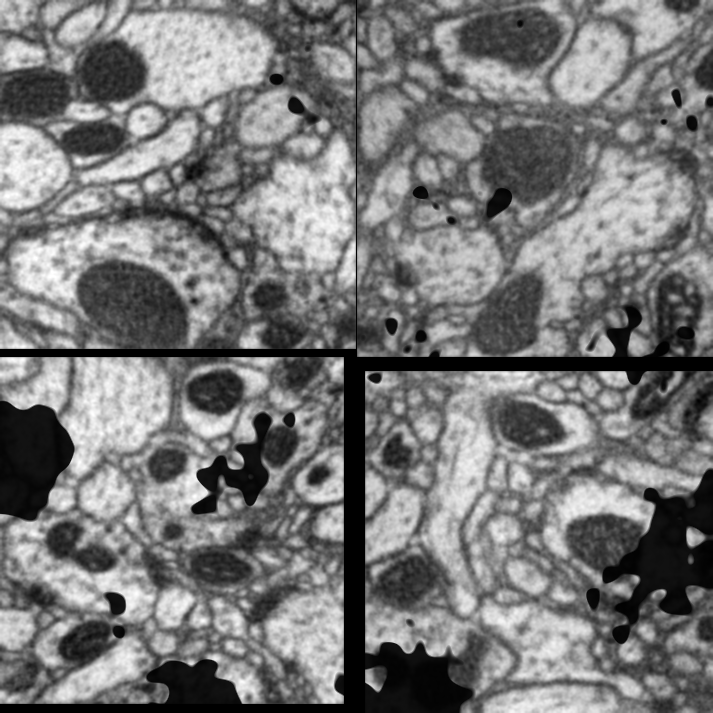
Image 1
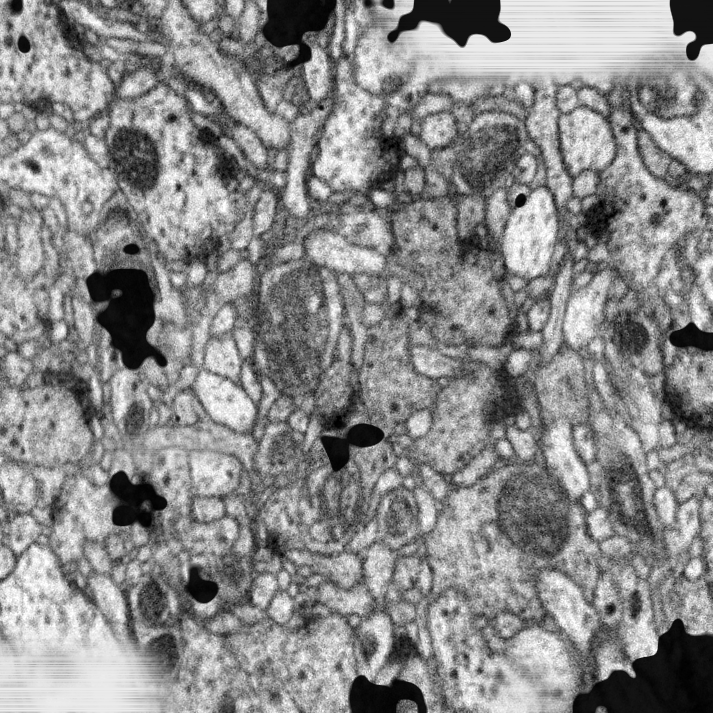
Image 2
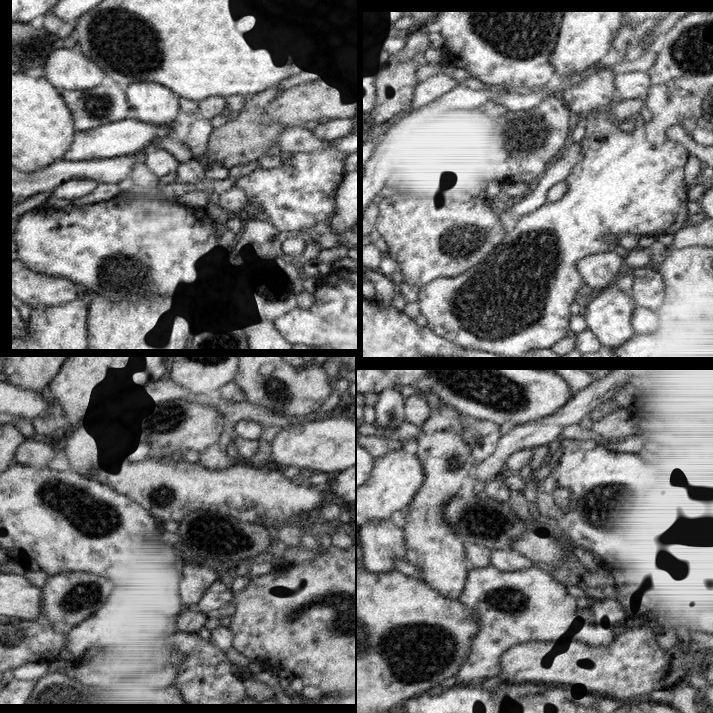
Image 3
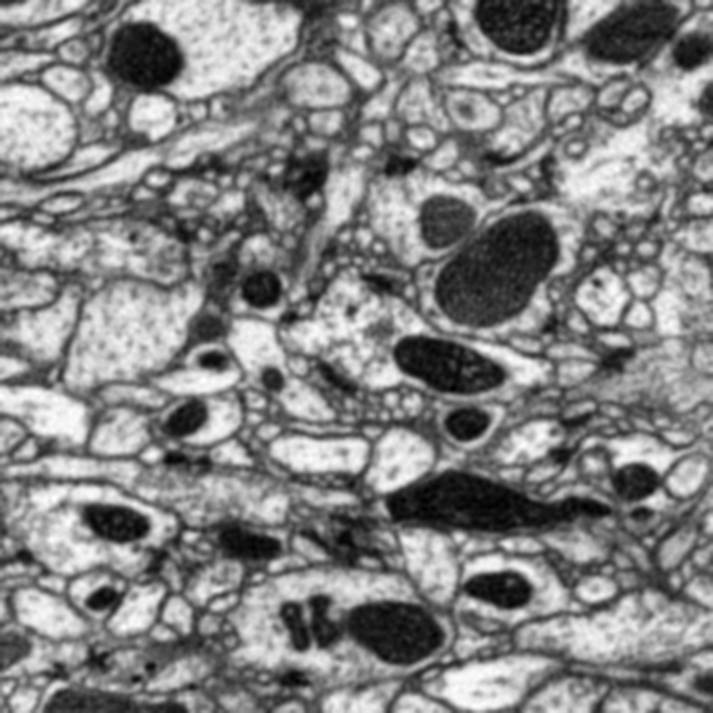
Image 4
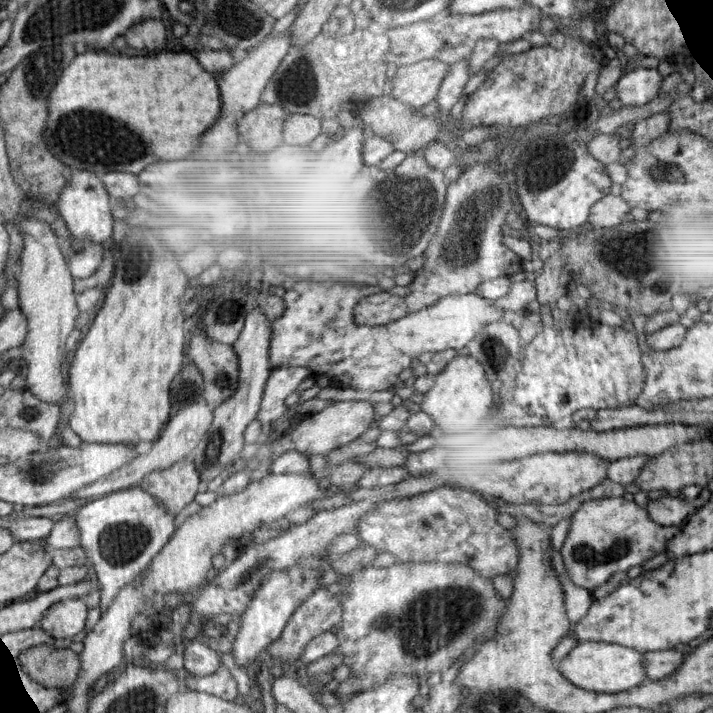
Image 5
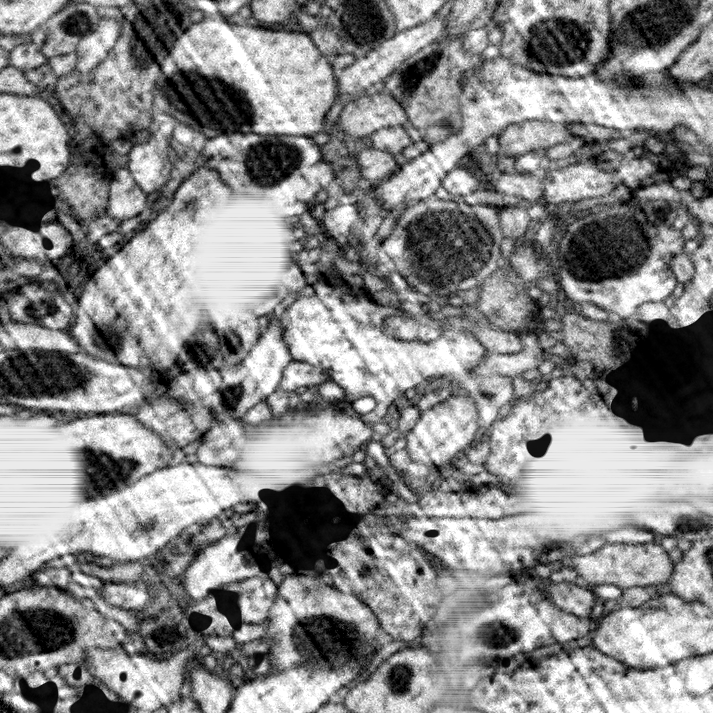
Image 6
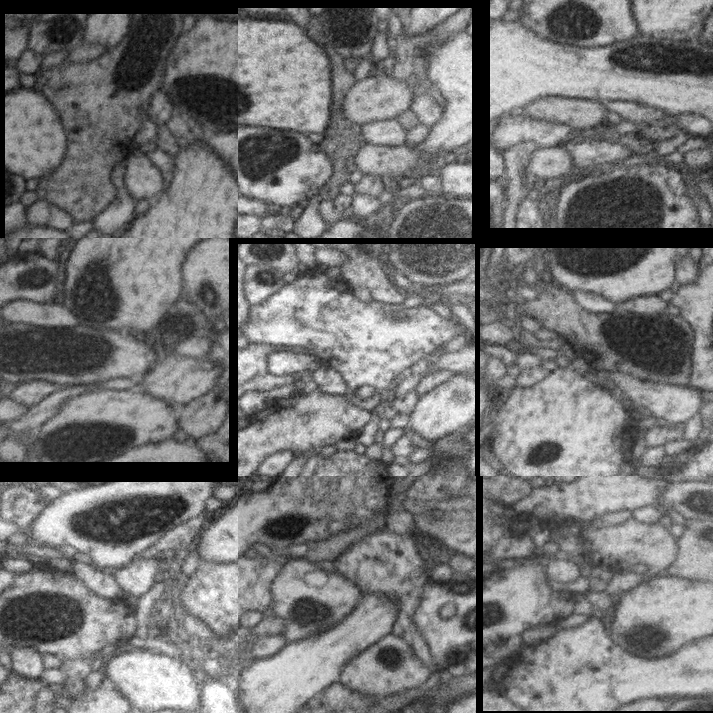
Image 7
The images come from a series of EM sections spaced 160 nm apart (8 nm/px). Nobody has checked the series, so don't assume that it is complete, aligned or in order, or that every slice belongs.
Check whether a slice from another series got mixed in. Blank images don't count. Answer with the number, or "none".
2

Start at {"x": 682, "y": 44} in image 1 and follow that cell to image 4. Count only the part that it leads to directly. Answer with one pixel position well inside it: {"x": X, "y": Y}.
{"x": 577, "y": 98}

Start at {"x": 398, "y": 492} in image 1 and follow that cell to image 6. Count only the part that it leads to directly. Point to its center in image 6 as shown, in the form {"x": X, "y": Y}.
{"x": 442, "y": 432}

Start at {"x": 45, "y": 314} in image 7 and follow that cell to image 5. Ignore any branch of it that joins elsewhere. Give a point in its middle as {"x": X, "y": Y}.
{"x": 14, "y": 444}

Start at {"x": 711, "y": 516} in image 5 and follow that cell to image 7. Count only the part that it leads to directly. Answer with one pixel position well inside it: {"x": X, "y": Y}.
{"x": 663, "y": 614}

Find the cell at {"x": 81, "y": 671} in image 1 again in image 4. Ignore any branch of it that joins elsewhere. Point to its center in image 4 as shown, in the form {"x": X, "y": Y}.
{"x": 139, "y": 608}

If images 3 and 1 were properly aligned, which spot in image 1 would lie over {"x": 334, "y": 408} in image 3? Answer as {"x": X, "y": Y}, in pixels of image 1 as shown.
{"x": 328, "y": 446}

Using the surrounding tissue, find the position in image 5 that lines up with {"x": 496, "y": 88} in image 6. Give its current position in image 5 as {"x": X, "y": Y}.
{"x": 389, "y": 42}

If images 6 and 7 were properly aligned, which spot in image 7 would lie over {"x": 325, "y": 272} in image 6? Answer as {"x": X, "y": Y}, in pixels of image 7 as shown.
{"x": 315, "y": 262}

